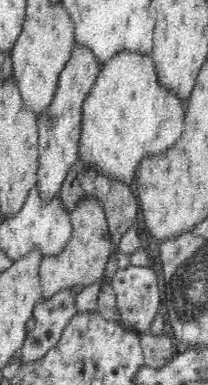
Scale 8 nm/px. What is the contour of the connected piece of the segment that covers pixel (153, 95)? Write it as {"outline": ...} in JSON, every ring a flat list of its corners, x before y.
{"outline":[[119,51,100,66,82,106,78,157,95,171,131,185,145,157,167,151,184,131,185,105,157,79,150,55]]}

